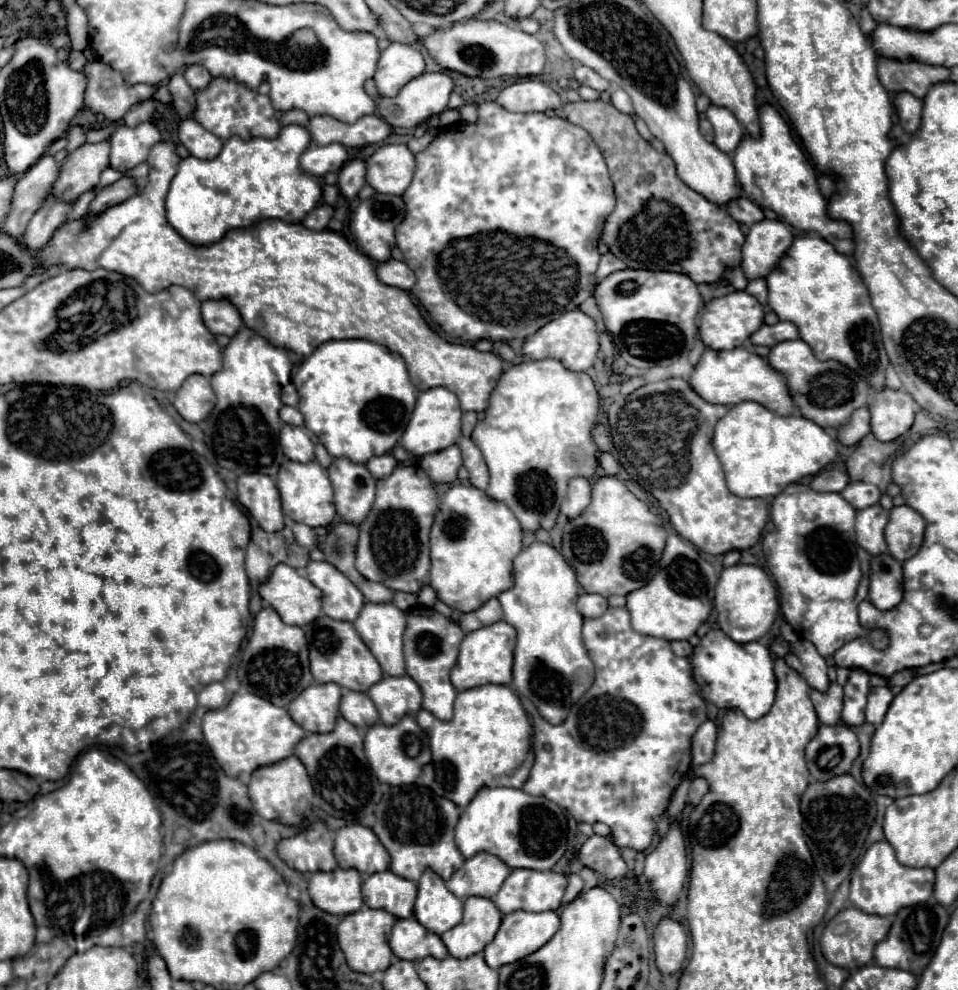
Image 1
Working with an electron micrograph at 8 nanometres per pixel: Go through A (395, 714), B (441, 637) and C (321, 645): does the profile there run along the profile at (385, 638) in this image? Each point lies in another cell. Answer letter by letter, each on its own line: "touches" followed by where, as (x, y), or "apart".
A: touches (394, 674)
B: touches (402, 643)
C: touches (368, 648)

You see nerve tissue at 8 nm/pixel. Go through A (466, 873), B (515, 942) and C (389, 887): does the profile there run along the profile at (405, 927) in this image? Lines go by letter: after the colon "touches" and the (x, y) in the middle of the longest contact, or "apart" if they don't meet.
A: apart
B: apart
C: touches (406, 917)

